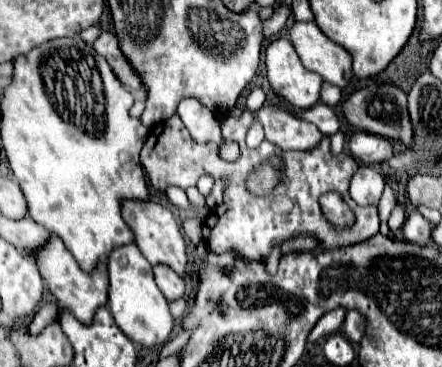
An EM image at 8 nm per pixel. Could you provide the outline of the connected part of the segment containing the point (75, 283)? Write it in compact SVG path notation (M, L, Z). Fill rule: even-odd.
M53 235L49 239L49 243L35 255L37 259L37 267L41 271L41 277L45 279L49 291L53 293L53 297L57 299L57 315L61 315L63 311L69 311L71 315L75 315L83 325L91 325L95 313L99 307L107 305L107 291L109 291L109 275L107 275L107 265L97 265L97 269L93 273L85 273L79 269L77 261L73 259L73 255L65 249L65 245Z

